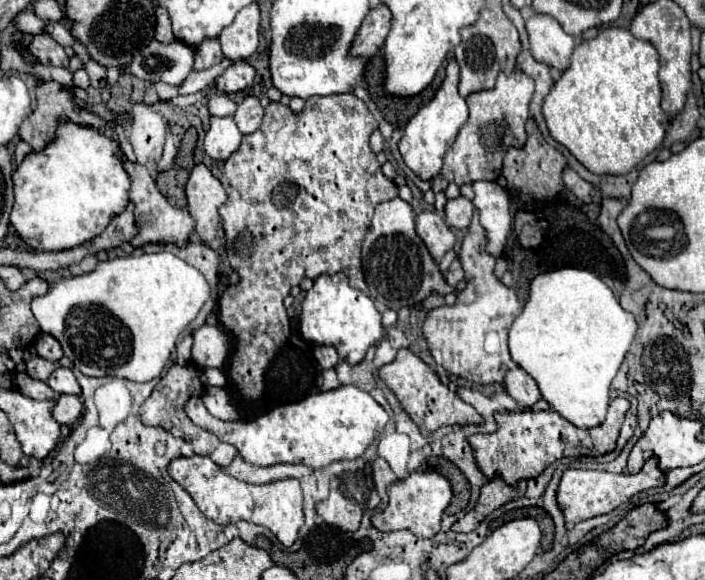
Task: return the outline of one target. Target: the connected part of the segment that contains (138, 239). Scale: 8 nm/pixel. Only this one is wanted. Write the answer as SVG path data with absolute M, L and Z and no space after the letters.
M118 152L118 156L122 158L124 170L130 176L130 196L128 198L130 198L130 202L134 202L134 220L136 220L136 228L138 228L138 234L130 240L130 244L142 246L148 242L174 242L178 246L184 246L194 232L194 220L188 214L188 210L168 204L168 200L158 192L154 178L142 164L130 162L122 152Z

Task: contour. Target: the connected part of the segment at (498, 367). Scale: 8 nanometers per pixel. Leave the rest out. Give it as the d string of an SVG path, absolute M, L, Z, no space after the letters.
M474 214L458 254L458 260L466 270L466 288L458 294L456 304L442 306L426 314L424 336L436 364L444 366L450 374L478 384L502 384L506 370L518 368L510 358L508 330L524 306L520 304L514 288L504 286L496 278L494 266L498 256L486 252L486 246L486 230L478 224L478 216Z

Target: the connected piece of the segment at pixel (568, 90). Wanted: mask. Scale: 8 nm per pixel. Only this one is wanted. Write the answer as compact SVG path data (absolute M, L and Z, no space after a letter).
M602 28L596 38L574 48L570 66L544 96L542 114L550 136L568 148L568 152L594 174L628 174L662 144L670 124L666 112L660 106L662 90L658 84L658 66L658 52L652 42L634 38L626 28Z

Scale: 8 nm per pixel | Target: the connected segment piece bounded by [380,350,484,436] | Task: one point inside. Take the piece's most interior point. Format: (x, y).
(431, 405)

